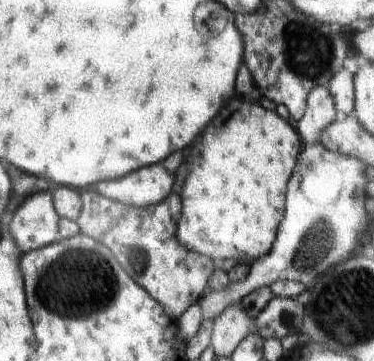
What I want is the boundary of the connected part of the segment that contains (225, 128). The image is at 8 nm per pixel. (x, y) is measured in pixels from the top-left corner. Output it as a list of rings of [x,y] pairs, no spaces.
[[[234,98],[229,105],[225,105],[225,113],[217,113],[217,117],[213,117],[213,125],[209,125],[209,129],[205,129],[205,137],[201,137],[201,141],[197,141],[197,145],[193,145],[191,155],[189,155],[189,169],[191,171],[183,184],[183,191],[179,194],[181,201],[184,202],[184,212],[181,213],[180,223],[177,224],[177,237],[180,238],[180,244],[185,249],[212,257],[219,263],[225,260],[252,263],[267,256],[276,241],[280,221],[284,219],[287,184],[293,173],[297,156],[301,153],[301,140],[297,131],[291,127],[291,123],[287,123],[287,119],[283,121],[276,111],[263,109],[259,102],[247,103],[247,100],[241,101],[241,99]]]

